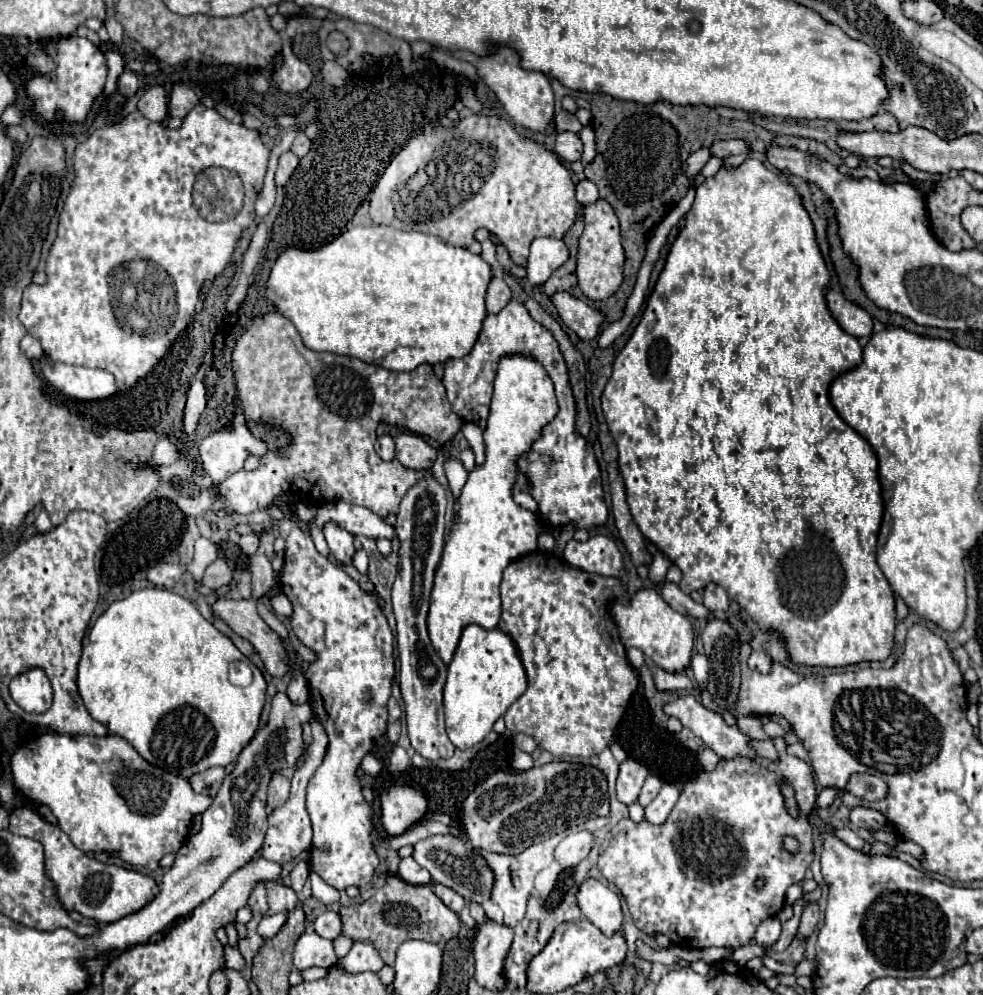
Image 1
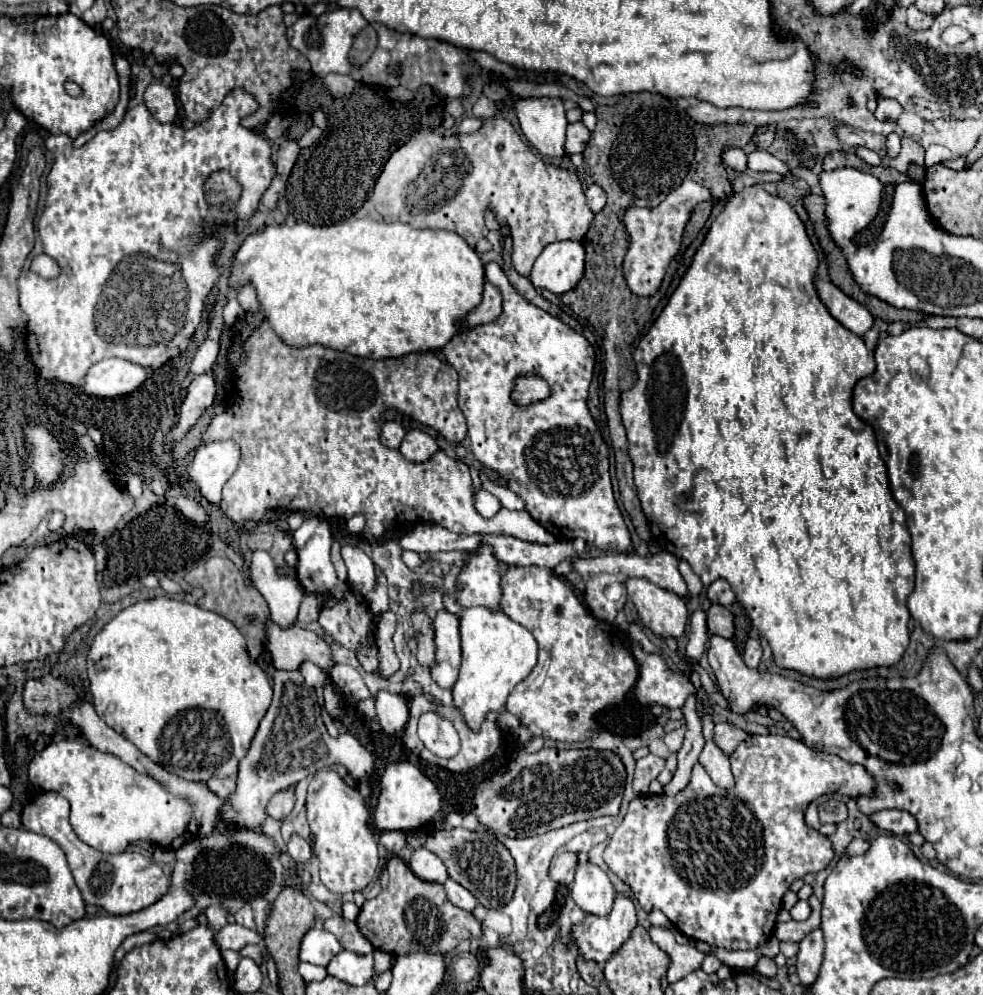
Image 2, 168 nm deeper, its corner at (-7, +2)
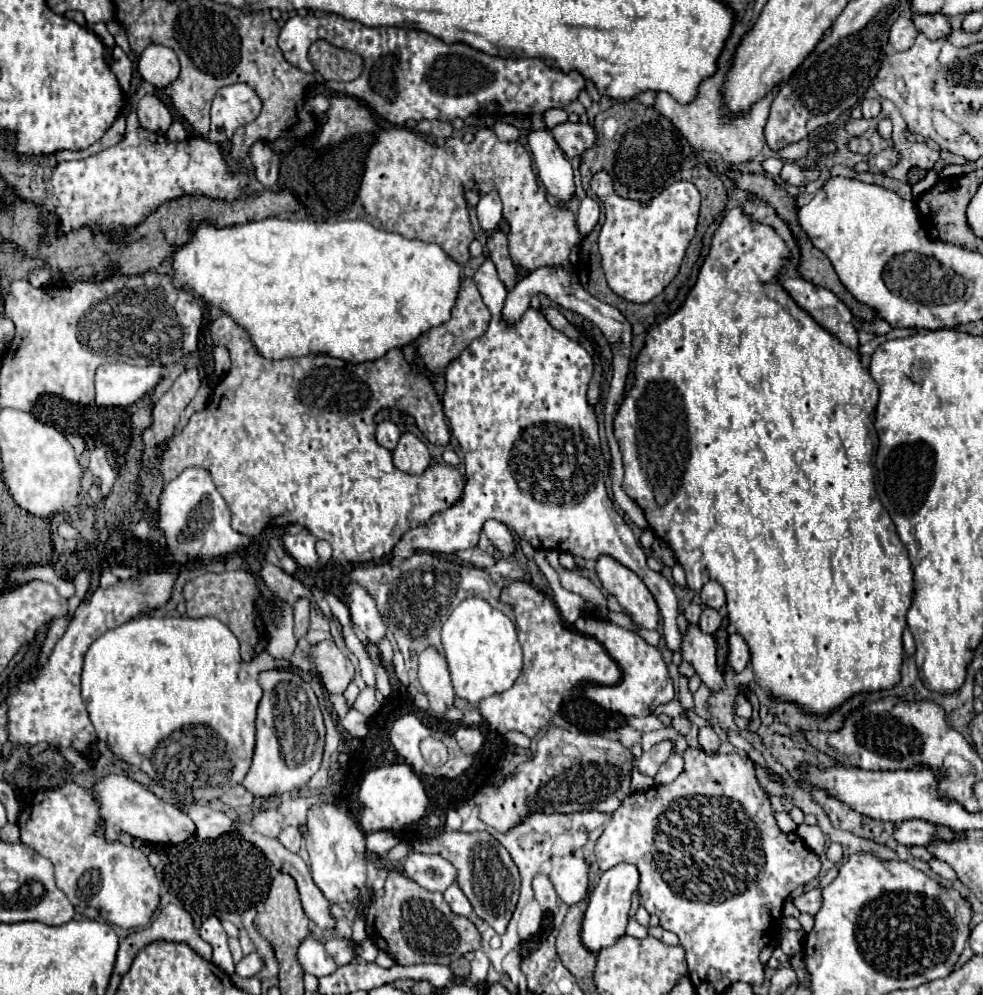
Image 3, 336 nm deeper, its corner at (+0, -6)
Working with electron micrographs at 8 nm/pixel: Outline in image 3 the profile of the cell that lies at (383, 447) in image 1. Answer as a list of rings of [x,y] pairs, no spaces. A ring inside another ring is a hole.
[[[382,421],[376,426],[375,438],[382,447],[392,451],[400,439],[400,429],[392,421]]]

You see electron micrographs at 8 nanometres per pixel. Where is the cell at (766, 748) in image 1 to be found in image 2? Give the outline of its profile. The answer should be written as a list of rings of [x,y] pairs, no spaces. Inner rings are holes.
[[[717,723],[715,725],[715,743],[723,749],[725,755],[731,755],[739,743],[743,743],[749,737],[747,731],[737,729],[729,723]]]

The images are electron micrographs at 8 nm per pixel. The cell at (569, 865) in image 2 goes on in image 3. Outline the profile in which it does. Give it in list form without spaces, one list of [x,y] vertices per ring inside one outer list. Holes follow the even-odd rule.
[[[538,875],[534,879],[534,893],[536,893],[536,901],[540,903],[542,911],[552,911],[558,905],[558,895],[550,883],[550,879],[546,875]]]

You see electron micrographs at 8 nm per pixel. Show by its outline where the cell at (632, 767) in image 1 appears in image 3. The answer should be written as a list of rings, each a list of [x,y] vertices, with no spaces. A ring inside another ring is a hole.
[[[660,741],[656,743],[650,751],[644,751],[642,757],[638,759],[638,771],[646,777],[654,777],[658,773],[658,767],[672,755],[674,751],[674,743],[672,741]]]

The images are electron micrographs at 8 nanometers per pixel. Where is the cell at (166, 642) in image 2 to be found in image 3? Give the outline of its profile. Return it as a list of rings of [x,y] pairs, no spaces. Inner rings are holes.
[[[142,615],[142,617],[134,617],[128,623],[110,629],[108,633],[104,633],[100,639],[96,639],[90,649],[86,651],[84,657],[84,669],[82,669],[82,699],[86,703],[86,709],[90,713],[90,721],[96,729],[96,735],[100,741],[104,741],[108,745],[108,749],[118,755],[118,759],[122,759],[128,765],[138,767],[140,771],[144,771],[150,779],[154,779],[158,785],[180,793],[184,797],[190,797],[194,801],[214,801],[220,799],[226,791],[230,791],[230,787],[238,785],[250,765],[252,765],[252,755],[254,755],[254,743],[256,743],[256,707],[258,701],[262,699],[262,689],[258,685],[258,673],[264,669],[270,669],[274,665],[274,659],[268,653],[260,653],[258,657],[254,657],[252,661],[242,661],[240,651],[238,651],[238,641],[232,635],[232,631],[218,619],[214,617],[202,617],[202,619],[190,619],[190,617],[154,617],[154,615]]]

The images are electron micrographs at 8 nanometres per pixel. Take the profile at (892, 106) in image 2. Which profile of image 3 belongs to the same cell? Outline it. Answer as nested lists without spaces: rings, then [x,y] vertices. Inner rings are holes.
[[[862,99],[862,113],[864,119],[874,119],[880,115],[880,101],[878,99]]]

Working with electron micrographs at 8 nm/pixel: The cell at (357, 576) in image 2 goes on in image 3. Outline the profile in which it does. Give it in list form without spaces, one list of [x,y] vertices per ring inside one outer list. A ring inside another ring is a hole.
[[[348,581],[346,585],[346,593],[350,597],[350,617],[352,623],[366,633],[370,643],[380,643],[386,637],[386,627],[380,619],[380,613],[376,611],[376,603],[374,599],[368,595],[368,591],[364,591],[364,587],[360,587],[356,581]]]

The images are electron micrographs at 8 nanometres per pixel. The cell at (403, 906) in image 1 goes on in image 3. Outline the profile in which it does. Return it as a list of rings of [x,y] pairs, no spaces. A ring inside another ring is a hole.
[[[390,871],[384,897],[370,903],[366,911],[366,927],[370,939],[388,951],[398,965],[440,963],[450,965],[458,957],[480,947],[480,933],[472,921],[454,915],[442,893],[432,893],[400,871]]]

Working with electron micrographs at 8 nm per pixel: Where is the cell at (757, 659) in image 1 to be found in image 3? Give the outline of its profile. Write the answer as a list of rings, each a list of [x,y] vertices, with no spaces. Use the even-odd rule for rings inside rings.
[[[730,633],[728,637],[728,663],[730,667],[738,673],[742,671],[750,661],[750,649],[746,645],[746,641],[738,635],[738,633]]]

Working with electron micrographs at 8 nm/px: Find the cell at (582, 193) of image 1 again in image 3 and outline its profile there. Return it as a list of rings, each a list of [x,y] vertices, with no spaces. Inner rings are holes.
[[[586,197],[580,201],[580,211],[578,211],[578,231],[582,237],[586,237],[596,225],[598,225],[598,219],[600,219],[600,205],[598,201]]]

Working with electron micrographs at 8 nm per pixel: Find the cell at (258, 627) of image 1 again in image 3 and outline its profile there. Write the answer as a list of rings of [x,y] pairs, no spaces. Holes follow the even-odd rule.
[[[322,641],[312,647],[314,669],[322,675],[324,687],[328,693],[344,693],[350,679],[354,677],[356,665],[336,647],[334,641]],[[352,671],[352,675],[350,675]],[[342,683],[342,685],[338,685]],[[344,687],[344,689],[342,689]]]

